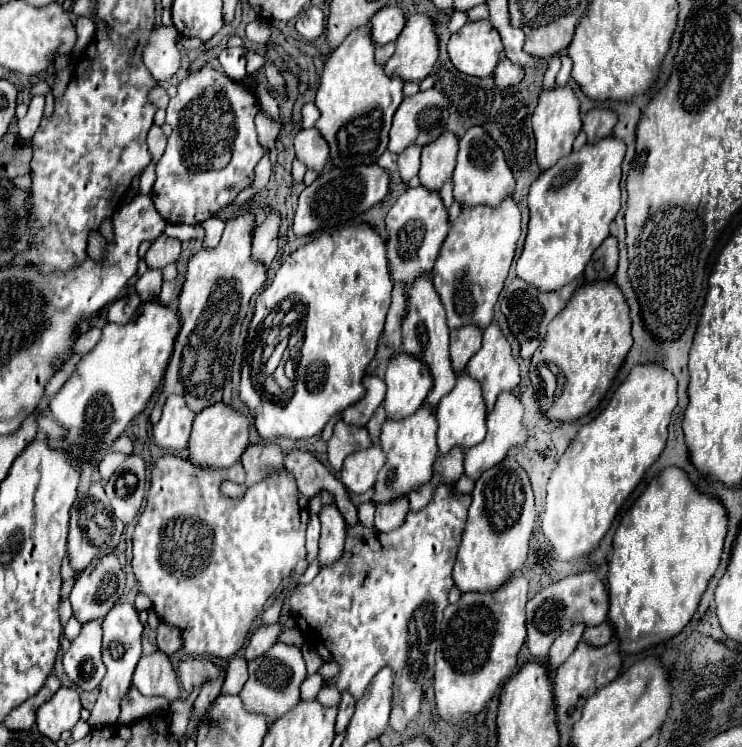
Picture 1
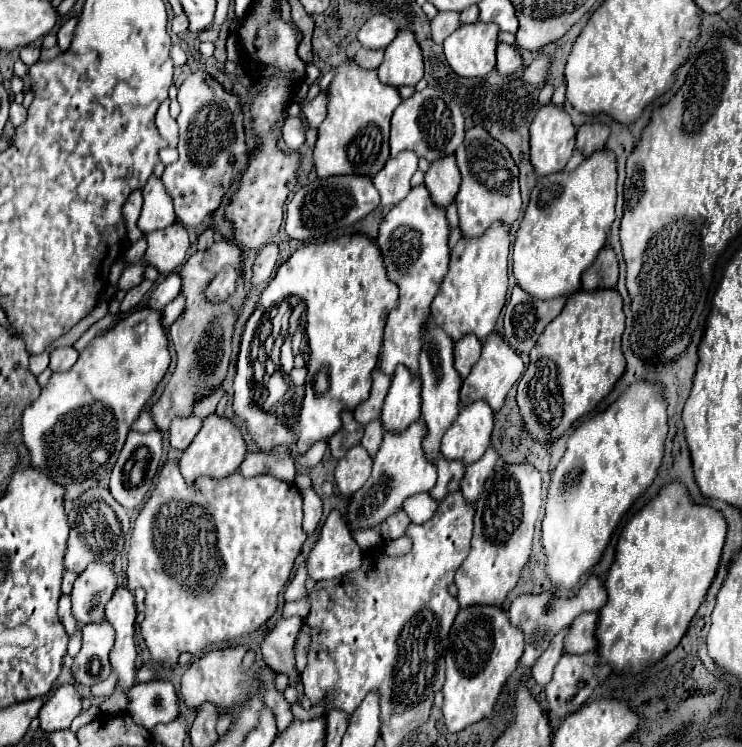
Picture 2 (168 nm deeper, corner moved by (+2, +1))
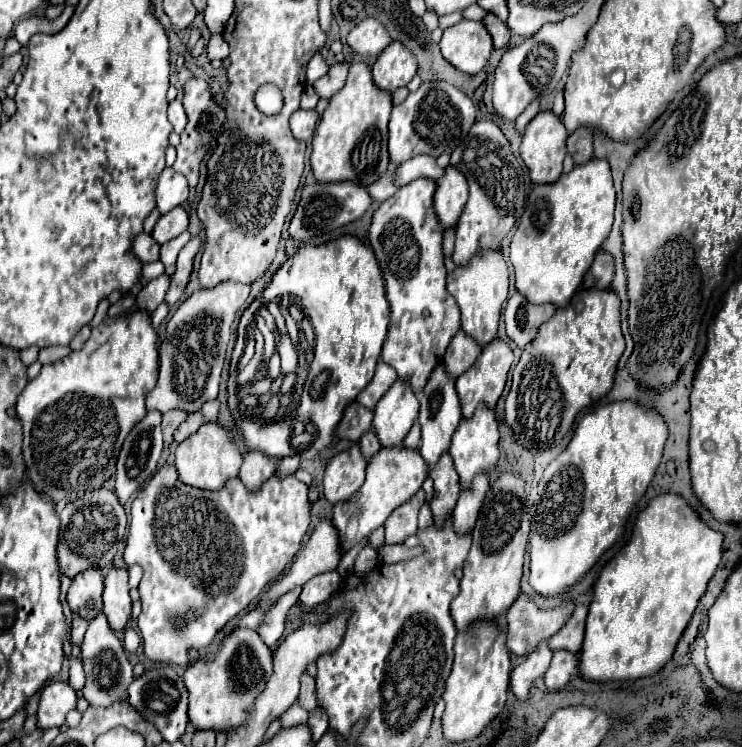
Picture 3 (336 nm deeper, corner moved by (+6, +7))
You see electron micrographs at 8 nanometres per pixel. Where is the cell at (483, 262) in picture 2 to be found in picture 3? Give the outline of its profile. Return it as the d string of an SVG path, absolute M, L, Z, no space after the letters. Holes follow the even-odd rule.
M499 248L491 252L479 252L479 256L473 256L463 268L457 266L451 274L447 274L447 292L455 298L461 310L461 328L469 336L473 336L479 346L489 344L497 336L501 308L507 300L507 288L509 272L503 252Z

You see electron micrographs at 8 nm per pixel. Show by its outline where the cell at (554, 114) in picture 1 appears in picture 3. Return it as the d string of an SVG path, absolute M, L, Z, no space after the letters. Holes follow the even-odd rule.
M551 110L539 112L525 128L521 158L535 184L551 184L561 176L567 130Z

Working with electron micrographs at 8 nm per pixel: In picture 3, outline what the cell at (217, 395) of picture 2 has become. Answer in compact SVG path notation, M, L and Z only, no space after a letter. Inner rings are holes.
M223 282L215 288L199 288L181 302L167 322L167 336L159 350L159 378L155 388L145 396L147 410L159 410L161 414L173 408L195 412L201 410L207 400L217 398L225 350L229 344L229 328L247 296L247 284Z

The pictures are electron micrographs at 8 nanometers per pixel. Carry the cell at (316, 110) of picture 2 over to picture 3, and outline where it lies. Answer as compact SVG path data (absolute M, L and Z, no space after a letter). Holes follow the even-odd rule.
M347 60L339 62L339 64L333 64L329 68L329 72L313 84L317 96L319 98L331 98L343 86L343 82L347 78L347 68L349 68L349 62Z

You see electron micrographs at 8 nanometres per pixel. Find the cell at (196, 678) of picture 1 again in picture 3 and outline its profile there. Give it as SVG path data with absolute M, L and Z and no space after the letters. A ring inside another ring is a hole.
M233 628L223 636L223 644L217 654L199 658L187 666L183 674L183 682L189 692L189 722L195 730L229 730L241 726L247 720L253 700L263 692L271 674L271 652L263 644L261 636L249 628ZM241 654L245 654L245 664L241 664Z

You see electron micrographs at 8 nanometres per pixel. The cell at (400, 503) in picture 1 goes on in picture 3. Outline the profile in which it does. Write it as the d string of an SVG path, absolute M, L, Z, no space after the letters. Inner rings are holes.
M419 490L409 502L399 506L383 524L385 526L385 542L387 544L401 544L403 538L417 532L417 512L425 502L423 490Z

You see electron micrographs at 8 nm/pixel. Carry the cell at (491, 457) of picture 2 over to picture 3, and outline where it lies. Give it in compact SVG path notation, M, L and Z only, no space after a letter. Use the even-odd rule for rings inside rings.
M479 472L475 480L471 482L471 488L463 488L457 500L457 506L453 510L453 524L457 532L471 532L477 516L481 502L485 498L485 492L489 488L489 480L485 472Z

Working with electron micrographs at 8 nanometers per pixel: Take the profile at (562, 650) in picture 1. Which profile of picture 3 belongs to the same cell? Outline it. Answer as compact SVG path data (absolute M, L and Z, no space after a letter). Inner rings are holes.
M543 640L511 674L511 690L519 700L525 700L529 694L531 684L541 678L549 664L551 664L553 652L549 648L549 640Z

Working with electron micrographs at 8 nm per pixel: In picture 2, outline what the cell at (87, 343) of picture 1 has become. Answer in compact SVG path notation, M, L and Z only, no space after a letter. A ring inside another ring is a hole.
M73 346L55 348L51 352L51 364L49 364L49 368L53 372L65 372L65 370L69 370L77 362L77 358L79 358L79 352Z

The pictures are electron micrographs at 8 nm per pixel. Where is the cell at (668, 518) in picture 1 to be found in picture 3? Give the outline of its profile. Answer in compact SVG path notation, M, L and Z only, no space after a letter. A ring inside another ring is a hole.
M659 494L635 518L629 542L608 563L593 588L585 642L581 648L581 676L585 680L637 680L659 672L673 656L677 640L687 628L707 582L721 562L723 534L711 530L699 514L675 494Z

